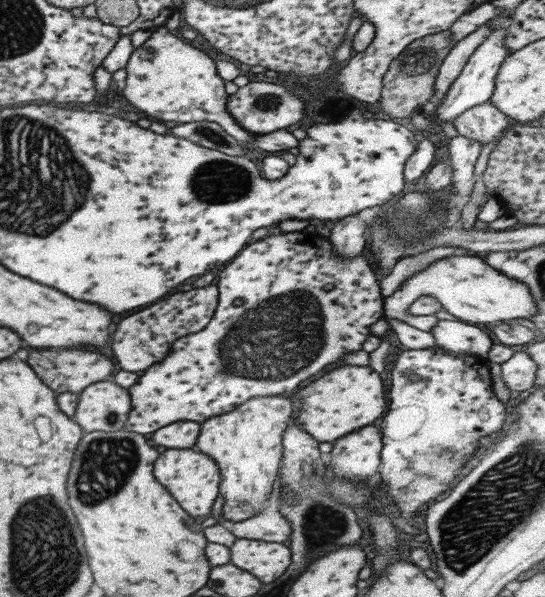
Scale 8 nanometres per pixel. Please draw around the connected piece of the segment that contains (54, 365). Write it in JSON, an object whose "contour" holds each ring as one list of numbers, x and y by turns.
{"contour":[[35,350,29,352,27,366,31,366,31,370,39,376,39,380,57,394,79,393,86,386,102,381,113,370,113,364,105,356,87,350]]}

